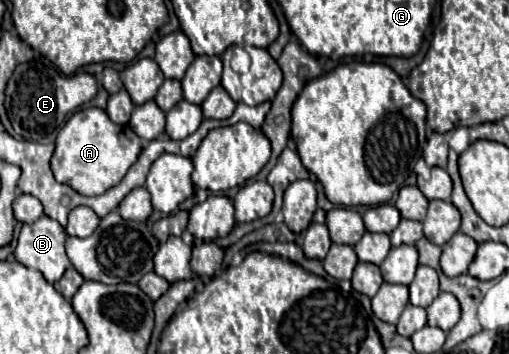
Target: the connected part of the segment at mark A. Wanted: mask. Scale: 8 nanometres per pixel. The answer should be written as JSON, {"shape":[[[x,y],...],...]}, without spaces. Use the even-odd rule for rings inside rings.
{"shape":[[[84,108],[74,112],[58,132],[52,170],[58,182],[72,186],[84,196],[96,196],[104,194],[126,176],[140,156],[140,150],[142,140],[130,126],[114,124],[102,108]]]}

